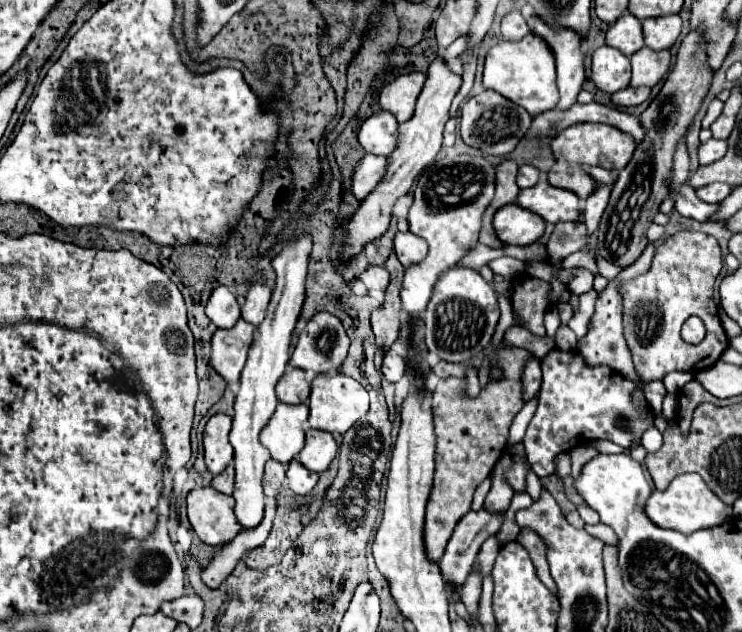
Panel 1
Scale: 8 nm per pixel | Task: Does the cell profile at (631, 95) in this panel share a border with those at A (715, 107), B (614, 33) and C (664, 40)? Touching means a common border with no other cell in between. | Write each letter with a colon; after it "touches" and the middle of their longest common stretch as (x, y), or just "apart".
A: apart
B: apart
C: apart

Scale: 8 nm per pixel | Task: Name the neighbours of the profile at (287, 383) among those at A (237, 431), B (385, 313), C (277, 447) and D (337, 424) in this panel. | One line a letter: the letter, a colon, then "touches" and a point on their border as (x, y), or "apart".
A: touches (275, 387)
B: apart
C: touches (292, 404)
D: touches (310, 390)

